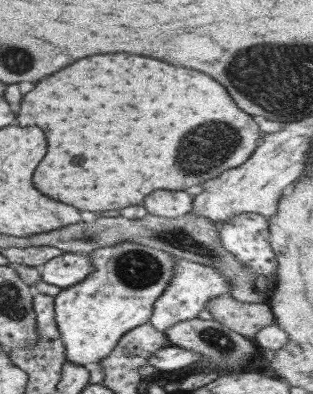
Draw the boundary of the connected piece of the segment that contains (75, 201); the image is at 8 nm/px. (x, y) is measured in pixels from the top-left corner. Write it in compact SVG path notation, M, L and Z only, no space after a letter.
M107 53L79 59L43 77L21 99L19 125L35 125L47 139L47 153L33 173L39 193L79 211L111 211L137 205L155 189L183 191L241 165L263 133L253 116L237 109L227 91L211 77L155 59Z

